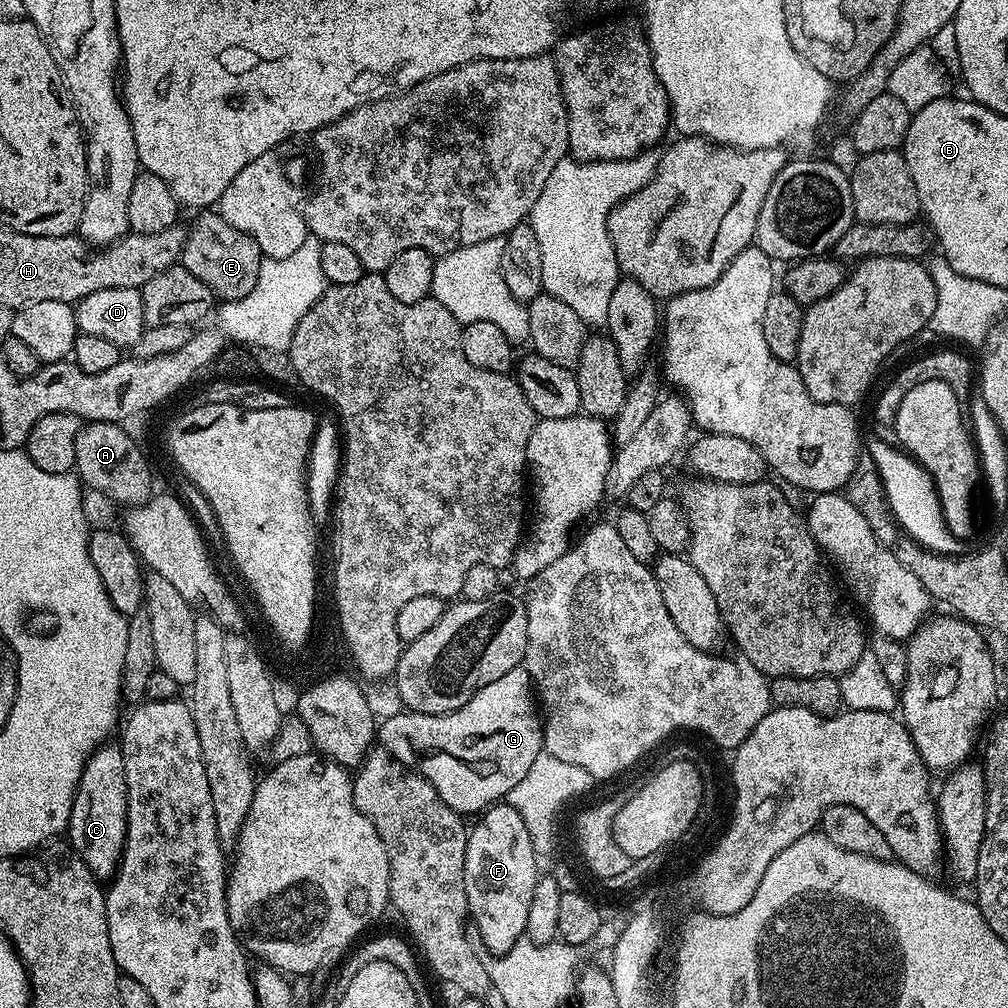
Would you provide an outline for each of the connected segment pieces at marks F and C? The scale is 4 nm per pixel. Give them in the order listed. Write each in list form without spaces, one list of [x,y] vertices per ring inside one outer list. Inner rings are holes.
[[[497,802],[477,820],[468,833],[464,863],[468,915],[480,931],[479,943],[499,958],[526,933],[526,914],[530,914],[530,897],[538,879],[538,857],[530,842],[530,830],[514,806]]]
[[[108,742],[96,749],[82,770],[78,790],[70,810],[66,837],[71,851],[92,871],[97,880],[104,882],[115,876],[128,837],[128,791],[124,781],[124,759],[119,747]]]

